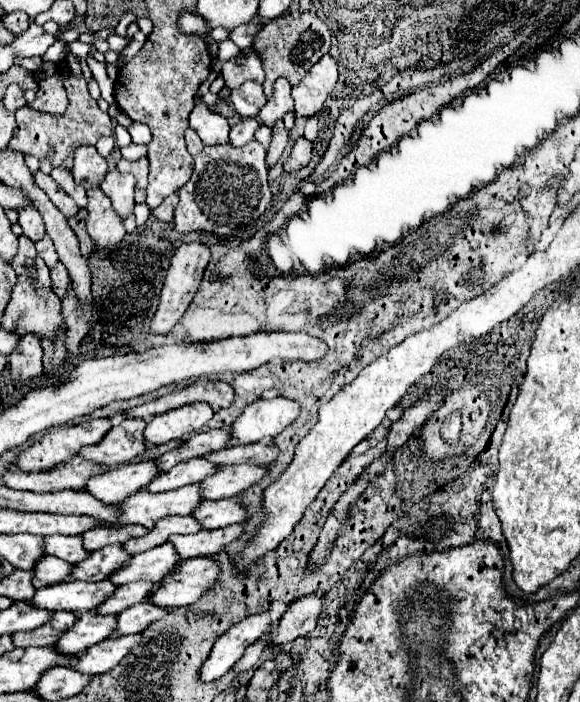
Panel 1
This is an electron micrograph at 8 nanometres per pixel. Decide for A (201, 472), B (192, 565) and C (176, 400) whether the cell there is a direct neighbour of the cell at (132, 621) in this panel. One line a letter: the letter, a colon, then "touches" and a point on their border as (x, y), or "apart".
A: apart
B: touches (159, 605)
C: apart

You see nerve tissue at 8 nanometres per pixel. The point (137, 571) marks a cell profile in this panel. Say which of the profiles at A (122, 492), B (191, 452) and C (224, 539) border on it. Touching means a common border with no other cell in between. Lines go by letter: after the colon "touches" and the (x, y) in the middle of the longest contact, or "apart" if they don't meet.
A: apart
B: apart
C: touches (176, 549)

